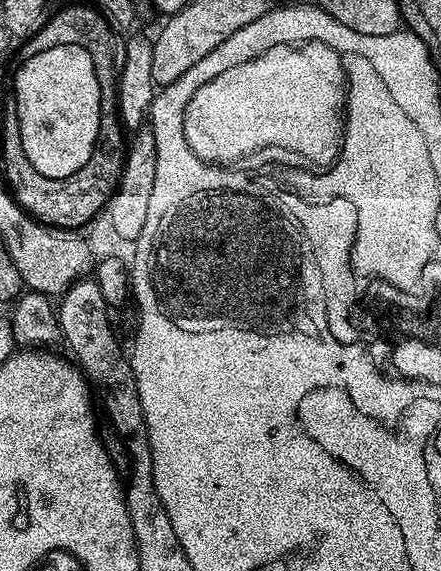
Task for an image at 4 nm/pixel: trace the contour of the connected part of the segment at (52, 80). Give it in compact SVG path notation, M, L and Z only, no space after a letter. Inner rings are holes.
M67 40L57 41L37 54L32 54L16 70L16 110L22 128L22 144L26 147L30 164L47 178L74 176L96 151L96 137L100 131L100 89L90 52Z

